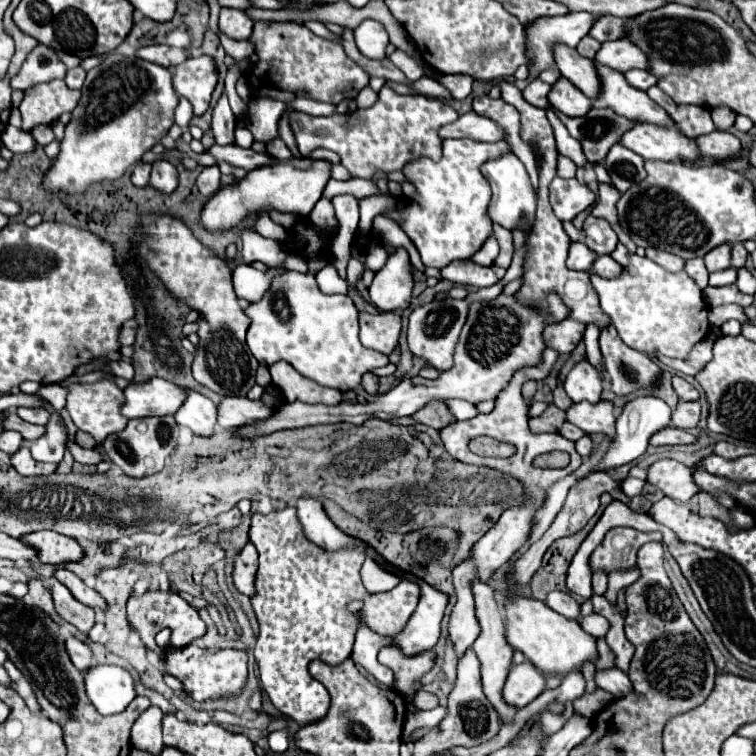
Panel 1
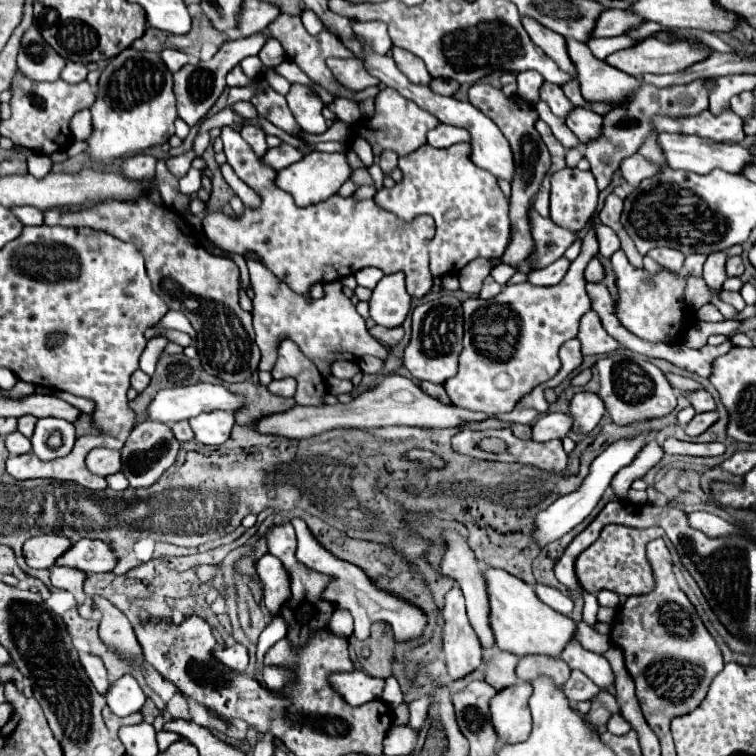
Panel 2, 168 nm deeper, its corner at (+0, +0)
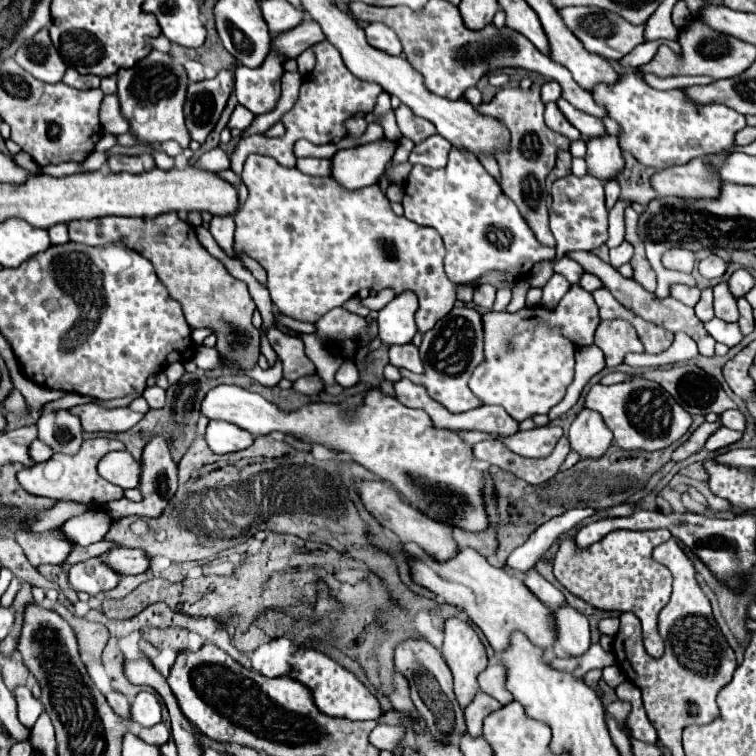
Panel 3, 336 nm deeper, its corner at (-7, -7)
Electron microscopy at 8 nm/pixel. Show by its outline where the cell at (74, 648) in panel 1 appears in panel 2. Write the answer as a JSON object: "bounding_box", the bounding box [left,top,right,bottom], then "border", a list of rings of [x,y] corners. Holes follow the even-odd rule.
{"bounding_box":[80,653,110,695],"border":[[[86,653],[80,655],[80,661],[82,661],[82,665],[84,665],[84,669],[86,669],[88,677],[90,677],[90,681],[94,683],[96,691],[100,695],[104,695],[108,691],[108,687],[110,687],[110,681],[108,681],[108,675],[106,675],[106,669],[104,669],[102,661],[98,657],[86,655]]]}

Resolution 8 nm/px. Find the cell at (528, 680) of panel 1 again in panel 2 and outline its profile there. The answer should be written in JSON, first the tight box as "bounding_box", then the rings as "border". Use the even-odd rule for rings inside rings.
{"bounding_box":[490,683,532,743],"border":[[[518,683],[496,693],[490,701],[492,727],[502,743],[526,741],[532,731],[532,717],[528,709],[530,683]]]}

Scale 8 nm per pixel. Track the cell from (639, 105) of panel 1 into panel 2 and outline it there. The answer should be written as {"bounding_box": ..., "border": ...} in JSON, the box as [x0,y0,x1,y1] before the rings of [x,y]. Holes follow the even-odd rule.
{"bounding_box":[566,39,640,101],"border":[[[566,39],[566,49],[570,59],[574,61],[578,83],[584,99],[590,101],[622,101],[622,97],[630,97],[638,85],[640,79],[626,75],[620,69],[614,69],[606,61],[600,61],[592,55],[586,43]]]}

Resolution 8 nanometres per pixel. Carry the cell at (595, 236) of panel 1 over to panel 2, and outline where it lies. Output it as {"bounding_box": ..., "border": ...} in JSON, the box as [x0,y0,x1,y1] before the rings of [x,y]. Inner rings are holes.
{"bounding_box":[598,225,620,257],"border":[[[598,225],[598,241],[600,241],[600,253],[604,257],[612,257],[620,249],[618,235],[606,225]]]}

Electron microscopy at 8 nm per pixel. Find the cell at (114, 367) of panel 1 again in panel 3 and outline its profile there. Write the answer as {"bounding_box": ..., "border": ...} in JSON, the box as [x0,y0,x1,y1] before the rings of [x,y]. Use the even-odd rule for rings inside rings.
{"bounding_box":[143,386,165,408],"border":[[[147,386],[143,392],[143,398],[151,408],[163,408],[165,404],[165,390],[159,386]]]}

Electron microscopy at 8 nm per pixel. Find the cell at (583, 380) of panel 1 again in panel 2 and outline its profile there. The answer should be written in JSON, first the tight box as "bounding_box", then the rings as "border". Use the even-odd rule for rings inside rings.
{"bounding_box":[570,393,604,433],"border":[[[576,393],[570,401],[570,415],[574,419],[574,433],[590,433],[604,417],[602,399],[596,393]]]}

